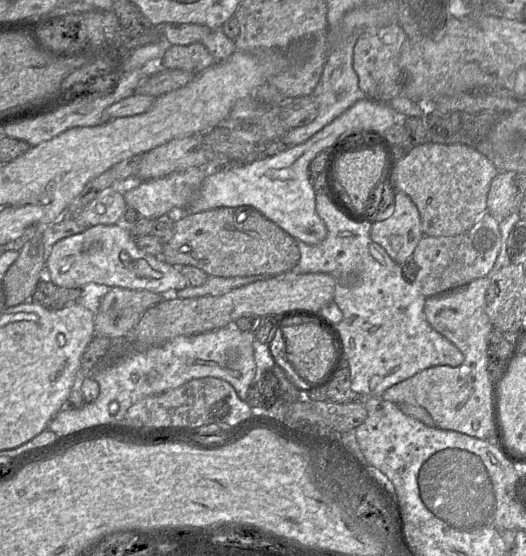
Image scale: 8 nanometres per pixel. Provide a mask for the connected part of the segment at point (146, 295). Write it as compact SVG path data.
M110 288L95 314L95 336L124 340L138 324L144 312L163 301L163 296L147 290Z

